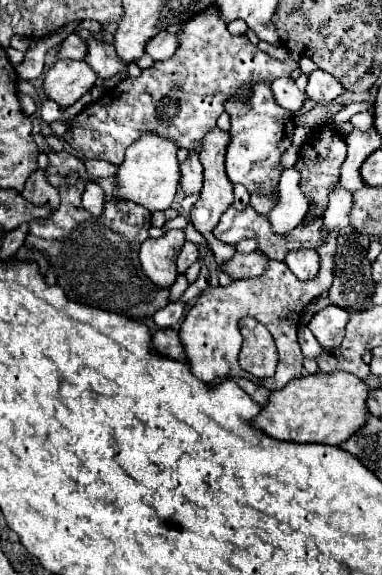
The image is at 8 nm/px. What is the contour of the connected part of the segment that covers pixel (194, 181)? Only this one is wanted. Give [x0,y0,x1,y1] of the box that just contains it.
[181,155,203,195]

